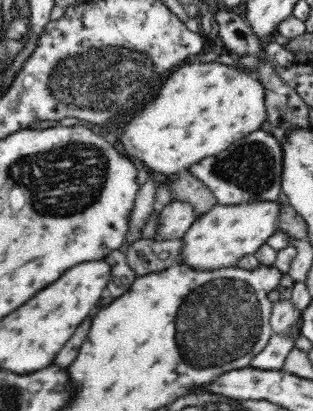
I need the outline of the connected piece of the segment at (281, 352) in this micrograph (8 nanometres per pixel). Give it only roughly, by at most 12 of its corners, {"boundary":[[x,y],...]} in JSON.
{"boundary":[[273,334],[251,368],[281,370],[295,342]]}

